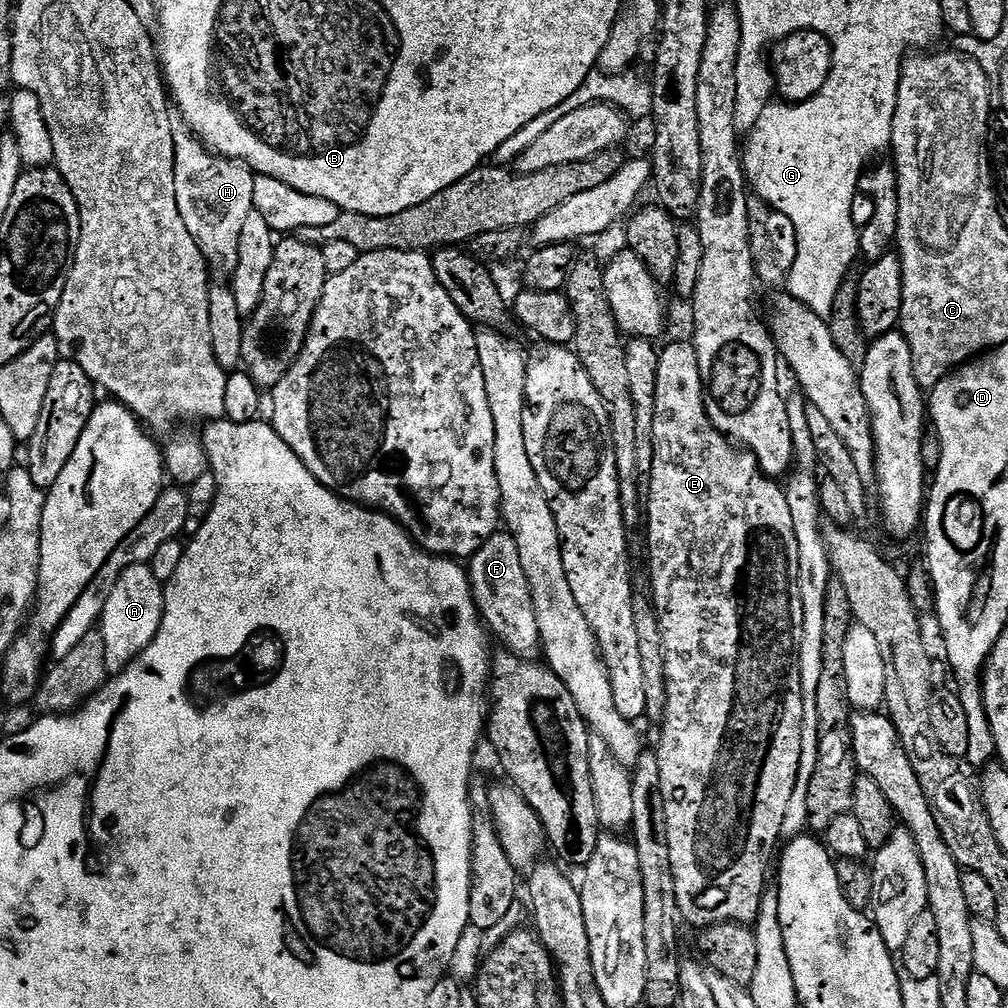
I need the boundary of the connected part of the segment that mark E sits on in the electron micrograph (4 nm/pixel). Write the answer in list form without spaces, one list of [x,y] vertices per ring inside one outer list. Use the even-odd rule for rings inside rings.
[[[691,342],[685,344],[668,344],[659,349],[660,361],[658,362],[658,390],[656,391],[656,409],[654,410],[654,462],[652,472],[646,477],[646,528],[648,524],[648,544],[656,551],[656,596],[654,607],[660,618],[660,629],[664,634],[664,649],[666,650],[666,670],[668,678],[668,698],[666,700],[666,714],[662,721],[664,729],[660,732],[660,748],[655,751],[662,766],[662,798],[666,806],[666,830],[670,838],[670,866],[674,870],[674,886],[678,890],[678,906],[681,917],[692,924],[697,924],[697,929],[703,930],[710,924],[721,924],[727,920],[735,920],[737,924],[755,925],[759,918],[760,904],[768,883],[768,867],[773,867],[774,857],[778,852],[778,845],[784,836],[784,823],[790,815],[794,803],[792,795],[796,792],[796,779],[800,776],[800,759],[804,756],[804,687],[800,677],[800,643],[804,637],[804,603],[800,593],[800,567],[798,566],[798,538],[794,534],[794,517],[790,514],[790,502],[786,502],[784,488],[773,477],[760,468],[760,462],[755,453],[743,446],[737,446],[723,432],[719,432],[708,416],[708,408],[704,405],[704,379],[698,366],[696,346]]]

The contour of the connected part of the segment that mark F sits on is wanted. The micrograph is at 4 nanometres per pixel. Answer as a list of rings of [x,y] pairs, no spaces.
[[[498,530],[470,558],[466,568],[472,582],[472,596],[476,600],[476,611],[480,613],[485,625],[501,640],[509,651],[517,654],[532,654],[541,647],[538,614],[532,597],[532,587],[522,566],[522,554],[518,554],[518,542],[515,535],[507,530]]]

